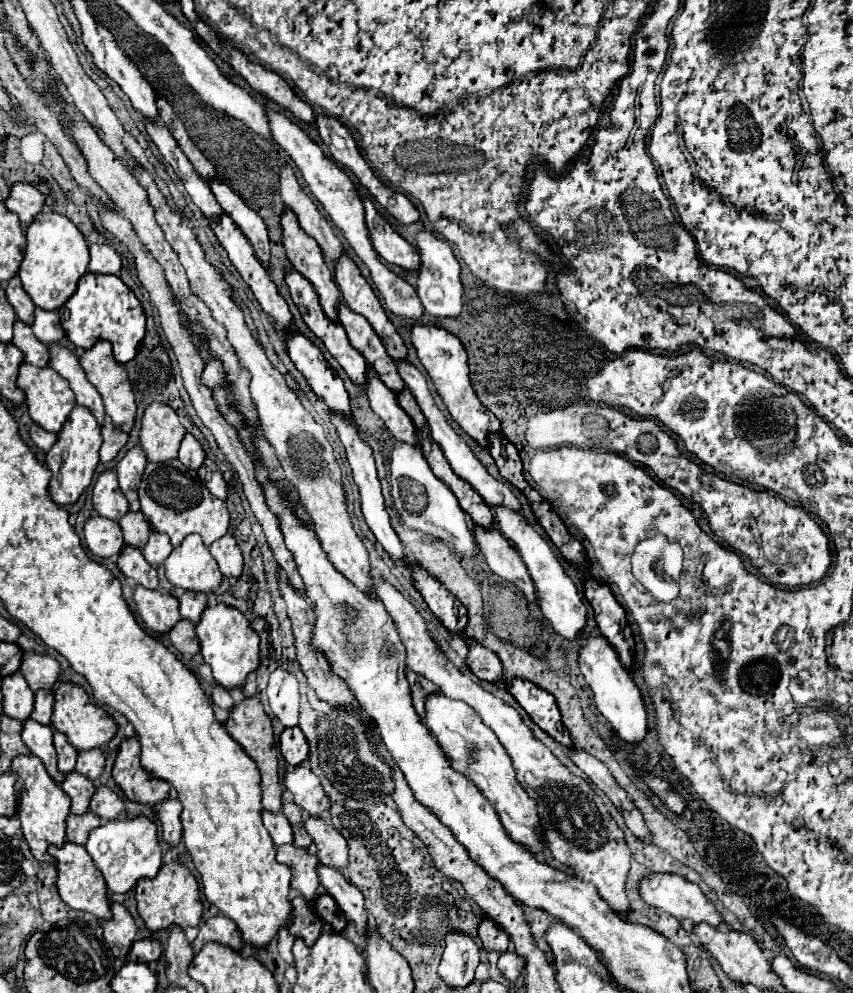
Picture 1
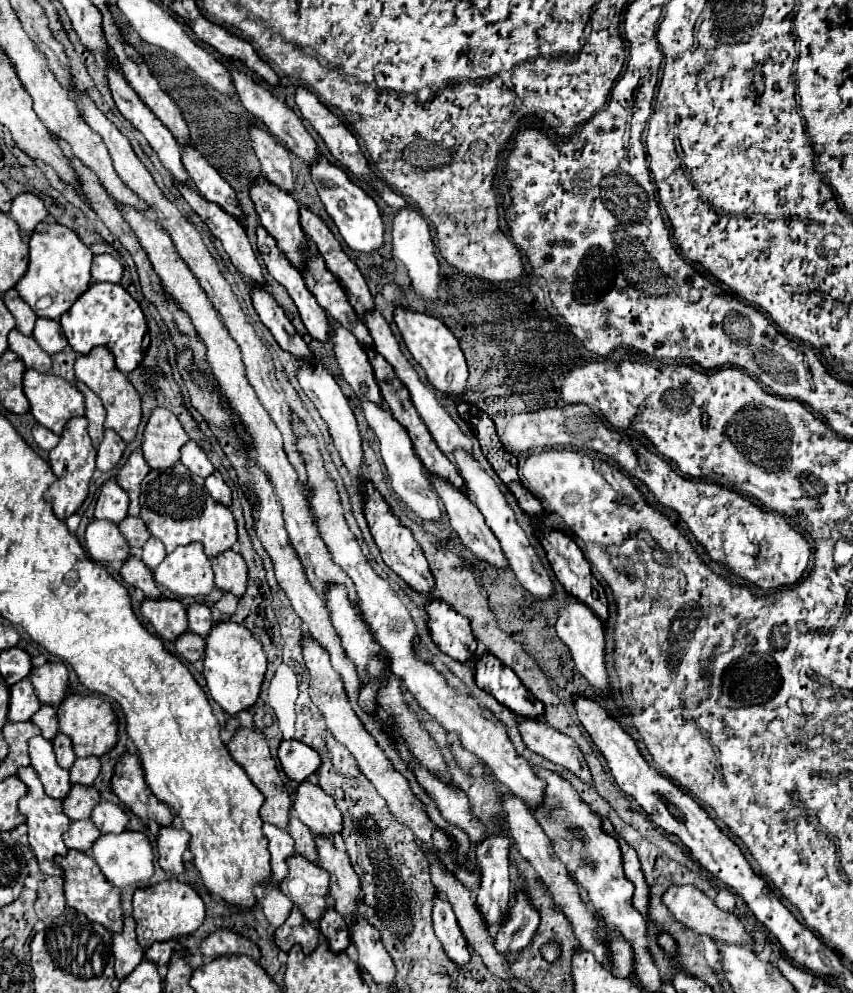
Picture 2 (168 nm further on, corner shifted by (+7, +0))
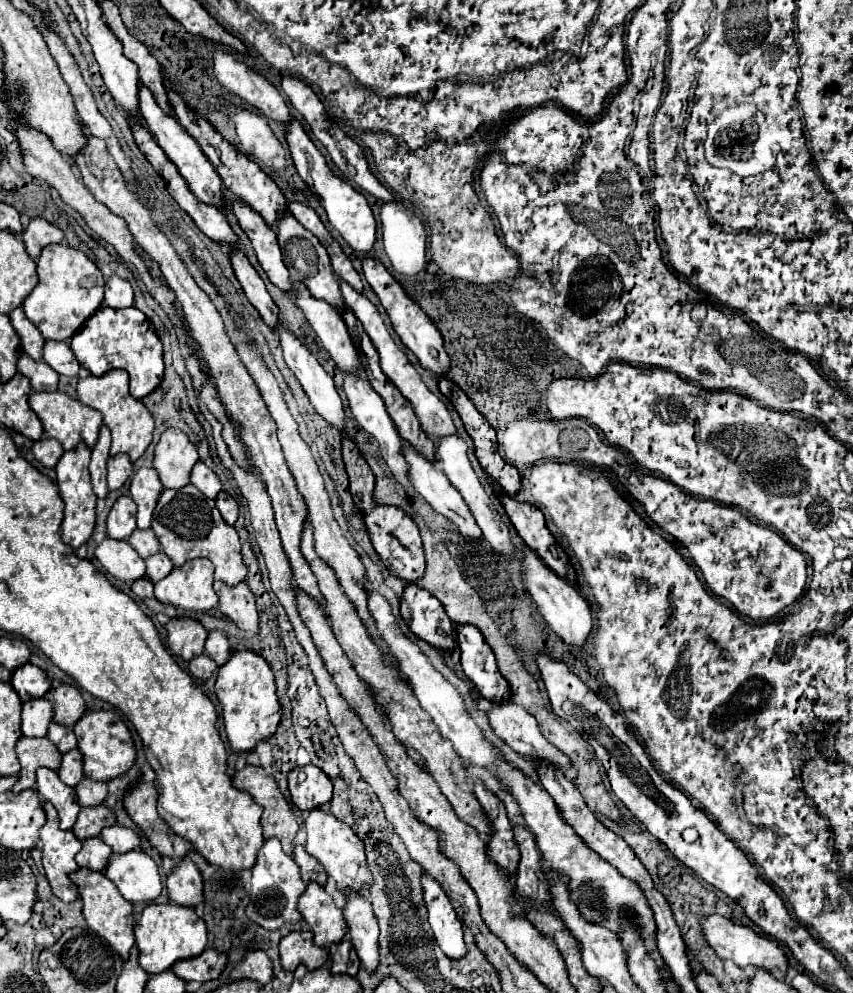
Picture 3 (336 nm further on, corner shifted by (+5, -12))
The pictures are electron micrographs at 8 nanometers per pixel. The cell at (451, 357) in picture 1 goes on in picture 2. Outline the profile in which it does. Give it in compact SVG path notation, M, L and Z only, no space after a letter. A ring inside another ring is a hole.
M395 306L395 322L397 322L397 328L399 328L409 352L413 354L415 362L425 370L427 380L437 390L441 390L443 394L447 394L451 398L463 396L465 386L467 386L467 364L465 364L465 356L459 348L457 338L437 318L415 312L411 308Z

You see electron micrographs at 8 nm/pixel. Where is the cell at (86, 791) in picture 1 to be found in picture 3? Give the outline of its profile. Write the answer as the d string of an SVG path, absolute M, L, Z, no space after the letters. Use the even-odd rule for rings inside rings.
M99 804L99 806L81 808L77 822L71 830L79 840L85 840L91 836L99 836L99 830L103 830L105 826L111 826L111 824L115 824L113 812L107 806Z

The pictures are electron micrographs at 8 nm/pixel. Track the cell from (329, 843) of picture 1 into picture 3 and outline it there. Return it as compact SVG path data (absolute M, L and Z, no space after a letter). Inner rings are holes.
M347 892L343 916L347 922L347 938L355 946L361 964L369 972L373 972L379 964L379 956L377 956L379 926L369 900L363 898L359 892L351 892L351 894Z

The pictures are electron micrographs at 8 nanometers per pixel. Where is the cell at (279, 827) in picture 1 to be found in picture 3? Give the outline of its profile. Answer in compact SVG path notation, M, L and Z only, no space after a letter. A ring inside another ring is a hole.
M269 838L261 852L257 854L257 862L253 866L253 878L251 878L251 902L247 906L247 916L253 918L259 926L267 930L279 928L283 922L299 922L301 914L297 912L297 898L307 888L307 884L301 880L299 864L287 856L281 850L281 842L277 838Z

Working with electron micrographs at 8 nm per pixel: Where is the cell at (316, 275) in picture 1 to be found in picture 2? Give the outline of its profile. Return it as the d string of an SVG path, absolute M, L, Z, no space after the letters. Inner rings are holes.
M261 176L261 182L253 182L251 198L253 198L253 206L257 208L257 214L261 218L261 224L277 240L277 246L281 246L281 252L289 258L289 262L293 266L297 266L299 270L305 268L305 264L303 264L305 256L299 252L299 248L305 246L307 242L305 242L305 232L299 226L299 204L293 198L293 194L285 194L285 190L277 190L277 186L273 186L267 178Z

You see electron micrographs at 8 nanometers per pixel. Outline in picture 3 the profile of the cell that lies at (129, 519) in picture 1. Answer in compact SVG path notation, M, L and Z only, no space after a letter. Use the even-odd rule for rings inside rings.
M133 530L133 534L127 538L127 542L135 548L135 552L141 558L149 558L159 552L159 542L155 542L155 534L151 530Z

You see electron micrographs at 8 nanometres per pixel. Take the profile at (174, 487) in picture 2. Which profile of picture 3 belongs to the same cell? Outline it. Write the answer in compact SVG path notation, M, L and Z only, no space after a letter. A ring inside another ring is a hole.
M187 484L179 490L165 488L159 494L159 500L157 500L157 506L153 512L151 530L155 532L155 536L161 544L161 550L169 556L173 566L183 566L191 558L209 558L215 566L215 580L221 580L221 582L233 586L233 584L245 580L245 576L247 576L247 568L241 560L239 534L233 528L237 516L239 516L239 506L227 492L221 492L217 496L217 500L209 500L209 498L199 498L199 490L193 484Z

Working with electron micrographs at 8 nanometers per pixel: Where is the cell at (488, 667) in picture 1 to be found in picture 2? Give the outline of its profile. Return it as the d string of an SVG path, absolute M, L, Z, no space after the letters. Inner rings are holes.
M435 596L427 602L425 612L429 614L429 634L443 654L459 662L475 660L477 642L465 616L457 614L449 604Z

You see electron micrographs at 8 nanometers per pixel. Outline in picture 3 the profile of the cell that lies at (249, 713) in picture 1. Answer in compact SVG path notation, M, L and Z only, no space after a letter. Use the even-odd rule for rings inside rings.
M247 764L243 770L237 770L233 776L233 786L249 792L253 800L263 806L261 826L265 838L279 838L285 854L293 854L293 838L299 830L297 818L281 794L273 776L269 776L261 766Z

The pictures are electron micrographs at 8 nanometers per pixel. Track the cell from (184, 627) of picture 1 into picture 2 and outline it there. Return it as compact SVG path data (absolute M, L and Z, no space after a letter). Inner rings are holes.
M185 632L183 636L179 636L175 640L175 650L187 662L197 662L205 654L205 638L201 638L193 632Z

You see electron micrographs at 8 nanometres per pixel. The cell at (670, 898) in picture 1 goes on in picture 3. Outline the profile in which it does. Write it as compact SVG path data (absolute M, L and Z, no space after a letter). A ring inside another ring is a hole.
M711 914L707 918L701 918L699 924L701 924L701 930L703 930L703 936L705 936L707 944L715 950L715 954L721 960L733 960L741 968L745 968L745 966L765 968L765 970L777 968L777 970L781 970L781 974L785 974L785 970L787 970L787 958L785 958L781 946L775 940L759 936L753 928L737 924L737 922L733 922L729 918L723 918L719 914Z

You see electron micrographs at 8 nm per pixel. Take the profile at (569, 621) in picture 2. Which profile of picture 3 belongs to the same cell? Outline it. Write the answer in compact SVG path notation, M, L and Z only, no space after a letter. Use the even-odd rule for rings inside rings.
M531 550L525 552L525 570L523 570L523 580L527 586L527 592L533 596L533 600L537 602L539 612L543 614L543 618L547 620L549 628L569 646L575 648L583 648L591 630L593 630L593 616L589 610L589 604L585 602L585 598L565 580L559 578L557 574L553 574L541 560L537 554L533 554Z

